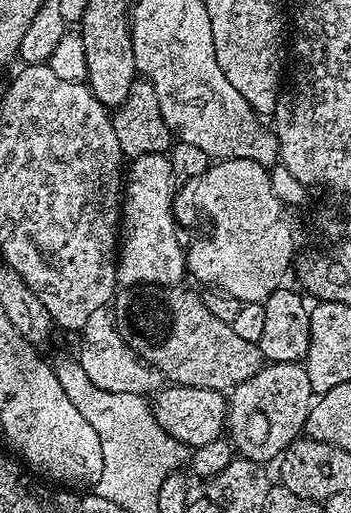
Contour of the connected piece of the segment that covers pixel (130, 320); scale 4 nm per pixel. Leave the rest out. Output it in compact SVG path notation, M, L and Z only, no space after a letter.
M186 285L137 286L123 288L114 295L113 309L119 327L119 335L129 344L129 348L141 361L158 370L168 383L176 386L209 388L230 392L237 384L249 380L265 365L265 359L258 345L233 332L230 322L217 320L209 308L205 308L203 294L186 290Z

